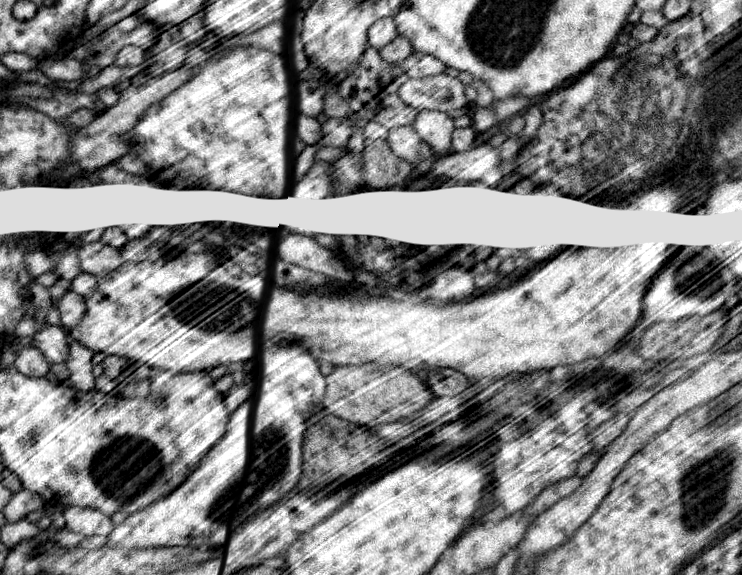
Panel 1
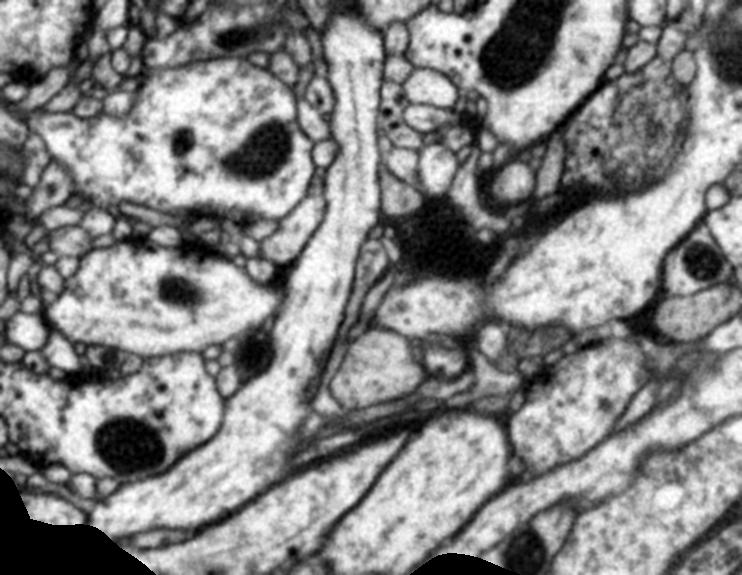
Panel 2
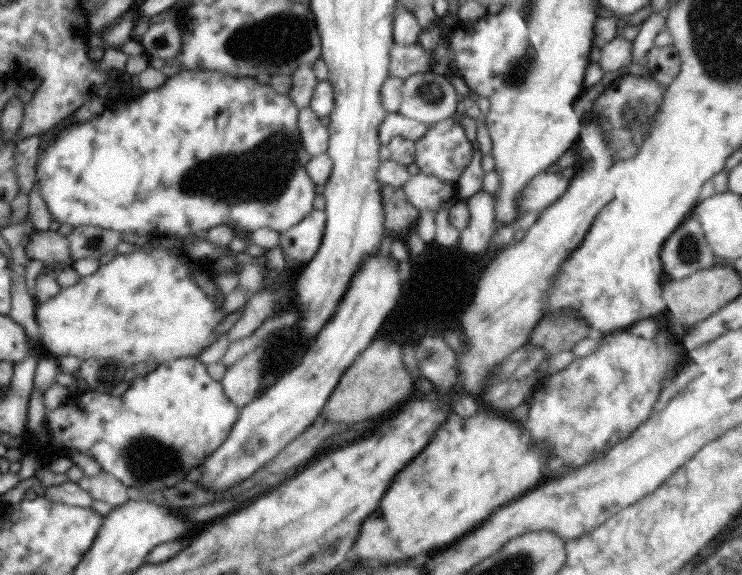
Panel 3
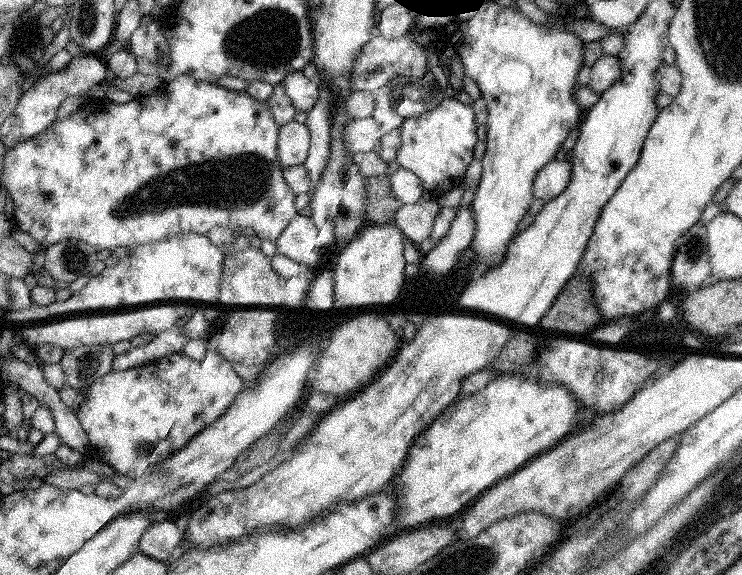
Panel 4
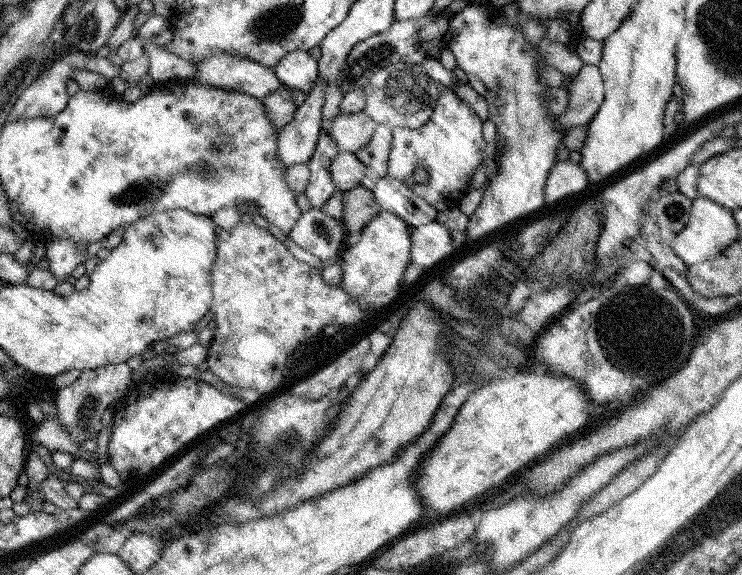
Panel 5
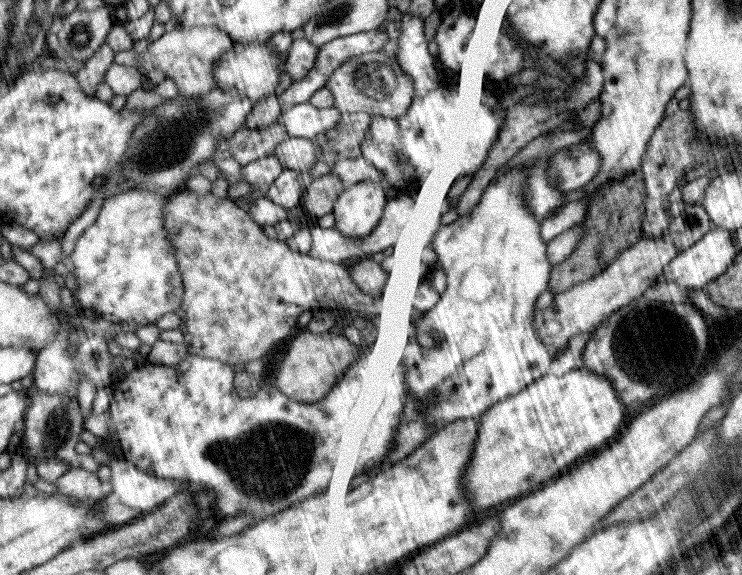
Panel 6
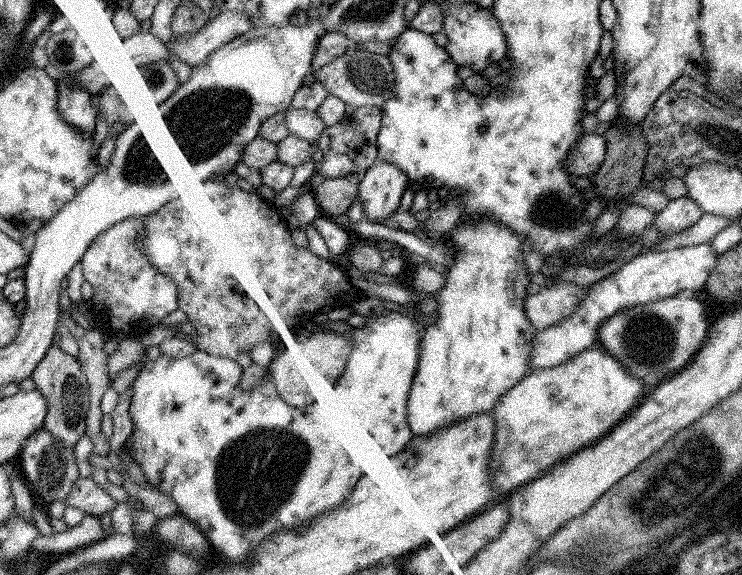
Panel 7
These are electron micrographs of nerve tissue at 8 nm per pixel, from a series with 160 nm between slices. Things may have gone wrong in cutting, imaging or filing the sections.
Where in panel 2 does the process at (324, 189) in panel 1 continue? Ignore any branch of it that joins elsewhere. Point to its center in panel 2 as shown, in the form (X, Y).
(294, 231)

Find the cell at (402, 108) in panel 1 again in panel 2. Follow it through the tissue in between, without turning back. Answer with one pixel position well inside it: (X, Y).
(392, 106)

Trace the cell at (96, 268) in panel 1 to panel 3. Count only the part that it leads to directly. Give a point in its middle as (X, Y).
(51, 248)

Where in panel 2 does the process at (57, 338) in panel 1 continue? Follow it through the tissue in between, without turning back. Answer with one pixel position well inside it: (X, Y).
(31, 332)

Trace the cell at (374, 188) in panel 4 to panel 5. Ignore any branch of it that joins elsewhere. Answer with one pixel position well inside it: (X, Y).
(360, 206)

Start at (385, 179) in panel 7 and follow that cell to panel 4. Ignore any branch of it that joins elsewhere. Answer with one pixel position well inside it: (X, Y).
(369, 273)

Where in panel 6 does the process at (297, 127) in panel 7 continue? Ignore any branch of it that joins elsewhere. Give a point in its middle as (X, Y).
(303, 121)

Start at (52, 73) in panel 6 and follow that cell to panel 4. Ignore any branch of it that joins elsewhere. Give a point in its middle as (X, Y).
(195, 156)

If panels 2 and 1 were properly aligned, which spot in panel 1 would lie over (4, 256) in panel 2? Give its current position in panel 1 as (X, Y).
(12, 274)

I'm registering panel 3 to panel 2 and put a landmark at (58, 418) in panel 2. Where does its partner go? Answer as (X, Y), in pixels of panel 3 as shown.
(65, 429)

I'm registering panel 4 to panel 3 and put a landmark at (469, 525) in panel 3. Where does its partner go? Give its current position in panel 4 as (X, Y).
(468, 500)

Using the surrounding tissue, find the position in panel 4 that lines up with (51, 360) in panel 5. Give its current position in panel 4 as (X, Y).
(40, 340)

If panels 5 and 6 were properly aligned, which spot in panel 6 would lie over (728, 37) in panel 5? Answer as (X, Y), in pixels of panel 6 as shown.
(734, 27)

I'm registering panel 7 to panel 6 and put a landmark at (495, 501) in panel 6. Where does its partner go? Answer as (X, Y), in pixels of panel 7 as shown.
(487, 497)

